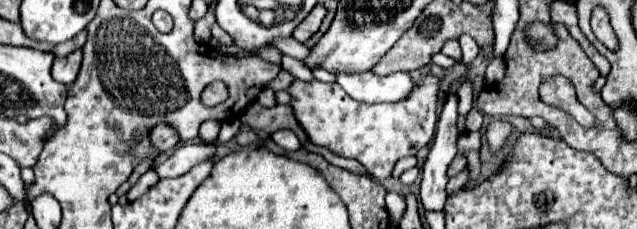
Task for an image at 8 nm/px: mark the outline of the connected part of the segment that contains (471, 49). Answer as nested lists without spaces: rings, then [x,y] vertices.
[[[461,35],[459,37],[459,43],[461,43],[461,49],[463,49],[463,63],[469,65],[477,53],[479,53],[479,45],[475,43],[475,39],[471,39],[469,35]]]

